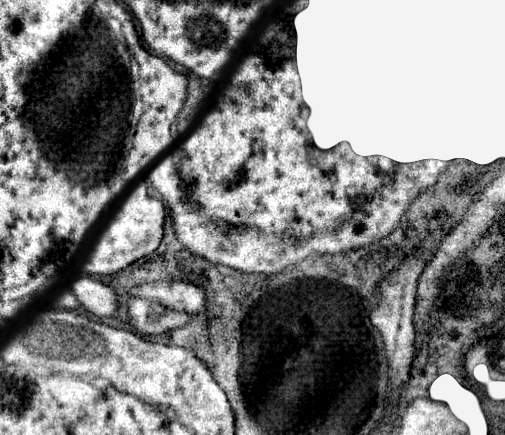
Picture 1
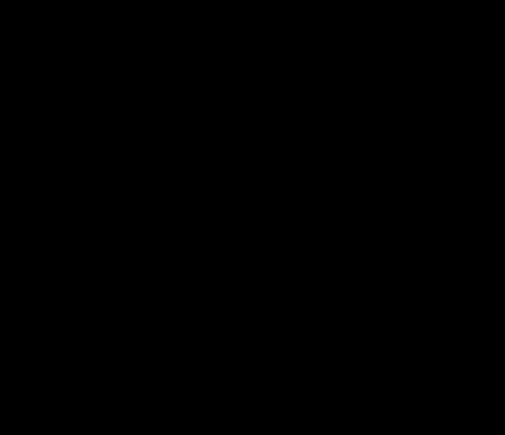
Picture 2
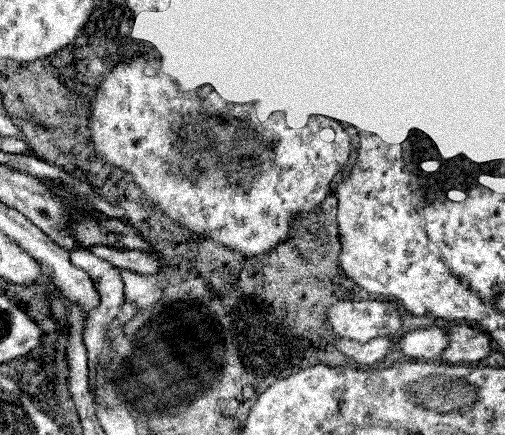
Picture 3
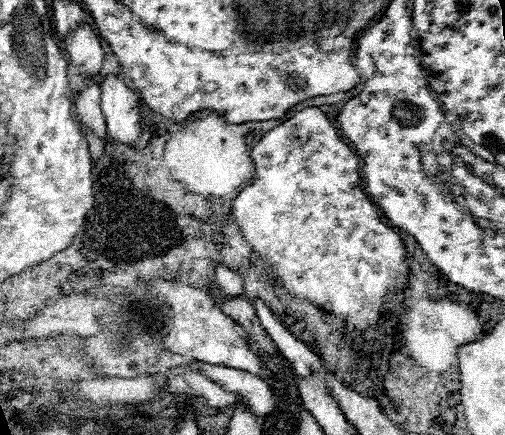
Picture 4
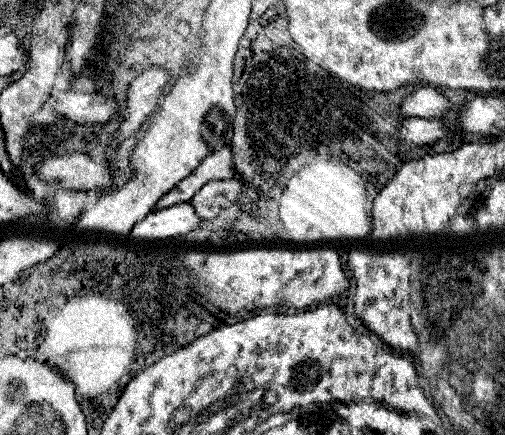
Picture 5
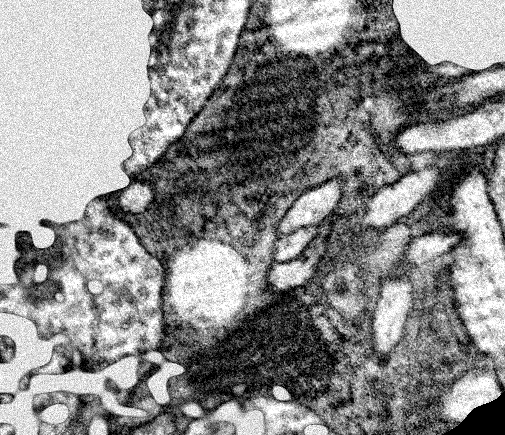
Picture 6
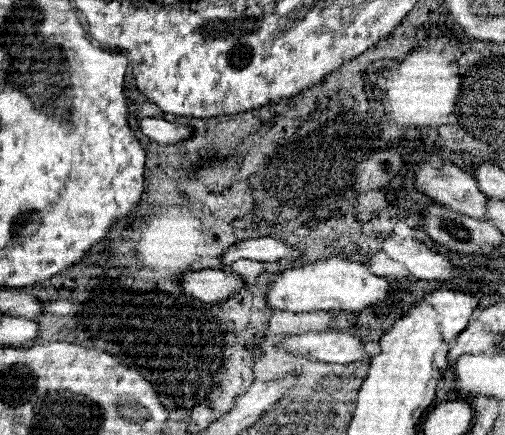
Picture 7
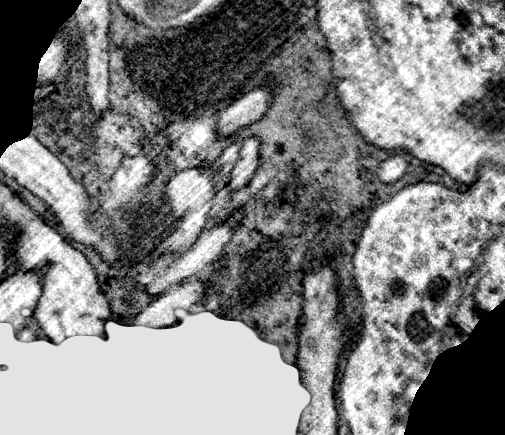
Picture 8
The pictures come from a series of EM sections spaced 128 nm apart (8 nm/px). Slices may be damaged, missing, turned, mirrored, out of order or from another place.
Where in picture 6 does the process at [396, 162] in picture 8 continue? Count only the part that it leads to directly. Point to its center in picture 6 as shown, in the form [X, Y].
[138, 195]

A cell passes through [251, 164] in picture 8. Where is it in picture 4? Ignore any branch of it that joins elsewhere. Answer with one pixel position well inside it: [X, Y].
[308, 367]

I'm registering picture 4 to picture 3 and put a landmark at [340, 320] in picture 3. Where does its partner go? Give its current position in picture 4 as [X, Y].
[133, 154]

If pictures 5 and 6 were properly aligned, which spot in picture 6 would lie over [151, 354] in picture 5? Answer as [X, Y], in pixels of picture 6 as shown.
[254, 33]

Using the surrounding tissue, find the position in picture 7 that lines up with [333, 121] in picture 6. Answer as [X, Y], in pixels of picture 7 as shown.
[375, 191]

